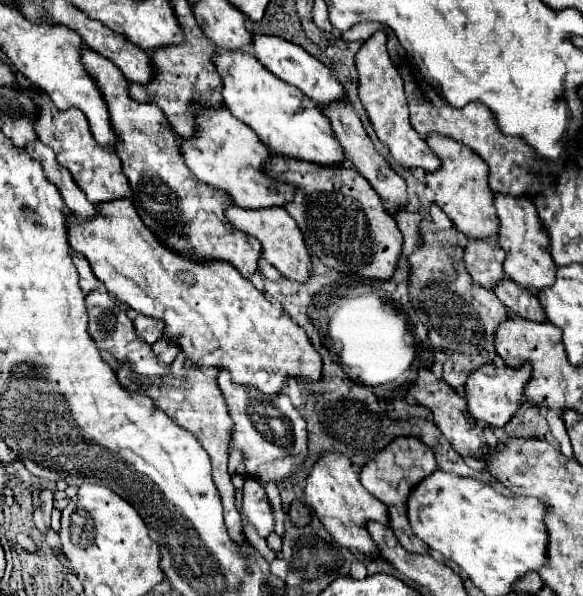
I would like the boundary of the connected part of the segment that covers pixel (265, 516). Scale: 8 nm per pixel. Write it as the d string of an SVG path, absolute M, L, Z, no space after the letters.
M245 479L241 515L255 527L261 537L267 537L273 531L273 513L265 489L255 479Z

